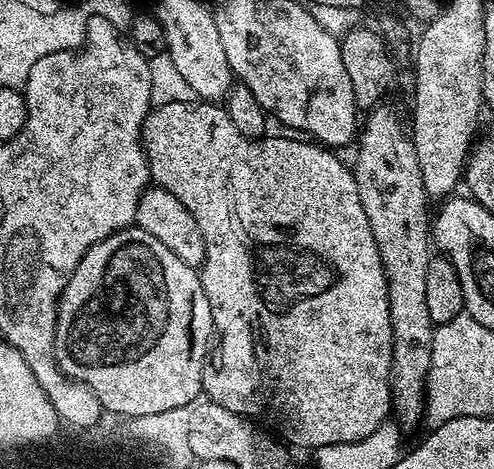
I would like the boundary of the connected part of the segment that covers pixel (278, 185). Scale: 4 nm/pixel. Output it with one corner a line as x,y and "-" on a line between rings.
183,101
157,105
144,120
140,140
143,141
144,153
148,156
151,180
159,188
170,191
170,195
180,200
182,207
186,207
186,211
190,211
190,215
198,219
198,231
204,240
204,263
198,272
202,291
206,291
206,299
210,299
214,330
214,348
202,382
207,400
267,427
289,446
297,445
298,448
309,451
327,445
361,441
379,425
385,424
392,413
392,320
388,280
384,274
384,264
378,255
378,243
374,243
374,231
370,231
370,219
366,219
366,211
362,211
362,199
358,199
355,172
349,166
347,169
332,154
335,152
331,148
308,139
291,141
288,137
271,135
253,139
242,135
242,131
238,131
238,127
230,123
228,112
216,103

